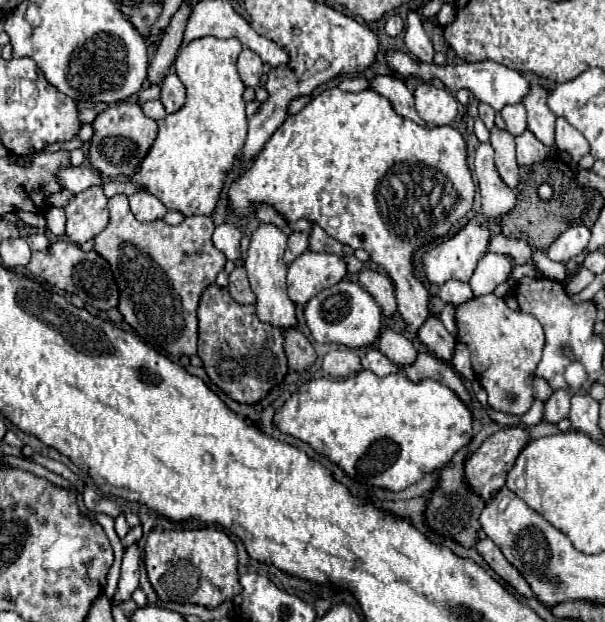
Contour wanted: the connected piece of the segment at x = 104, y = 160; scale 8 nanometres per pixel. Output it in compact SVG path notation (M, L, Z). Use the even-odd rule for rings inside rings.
M116 103L100 111L92 121L94 135L90 139L88 159L90 165L104 177L132 177L138 171L140 161L148 155L152 143L158 137L158 125L154 119L146 117L138 103Z

